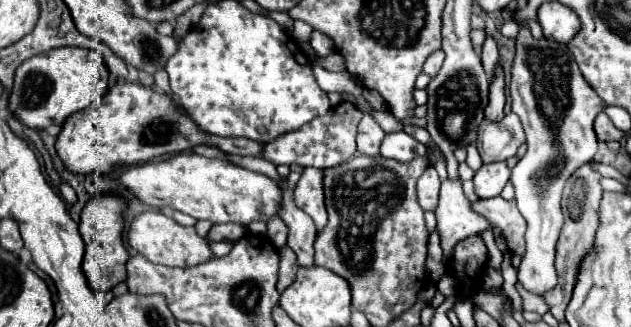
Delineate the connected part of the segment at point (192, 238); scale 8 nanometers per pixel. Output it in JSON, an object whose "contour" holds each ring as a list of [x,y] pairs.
{"contour":[[[144,211],[132,221],[128,231],[128,243],[152,263],[162,263],[168,267],[196,267],[214,257],[210,243],[204,237],[200,237],[194,231],[194,227],[178,225],[174,219],[166,217],[164,213],[154,213],[154,211]]]}

